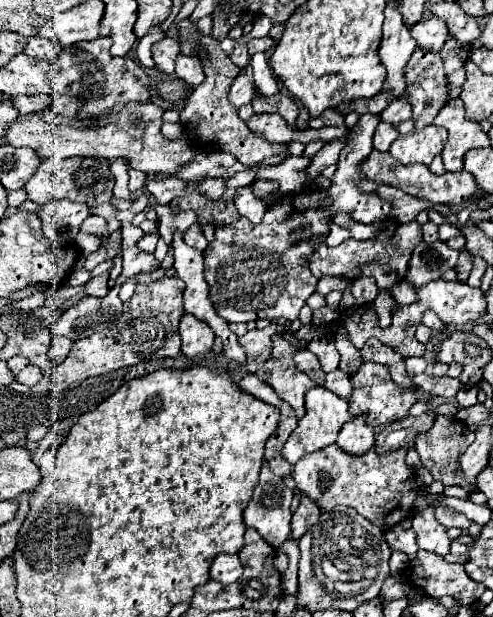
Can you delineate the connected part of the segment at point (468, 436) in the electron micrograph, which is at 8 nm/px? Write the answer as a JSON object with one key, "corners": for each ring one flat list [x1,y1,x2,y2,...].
{"corners":[[437,418,435,424,431,426,431,430,427,430,427,434,417,434,415,438,415,450,419,452,419,458,423,462,425,468,429,468,429,472,433,474,433,480,439,480,443,484,457,484,463,488,469,488,469,484,465,482,465,476,459,468,457,456,467,450,467,446,475,440,475,434,467,428,467,424,459,422,457,418]]}

